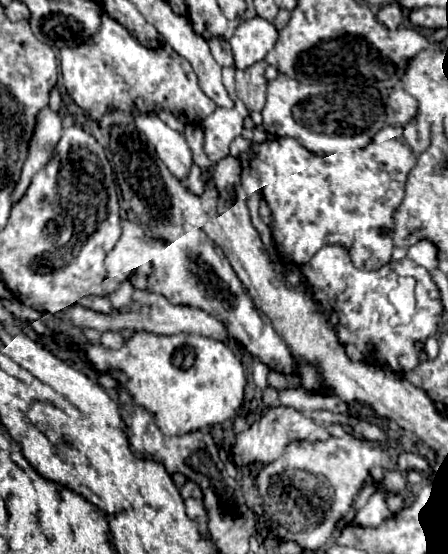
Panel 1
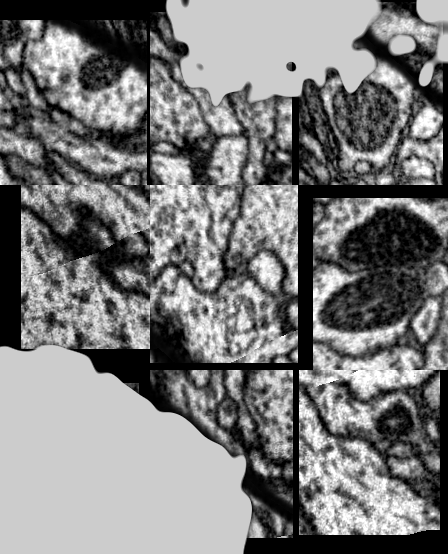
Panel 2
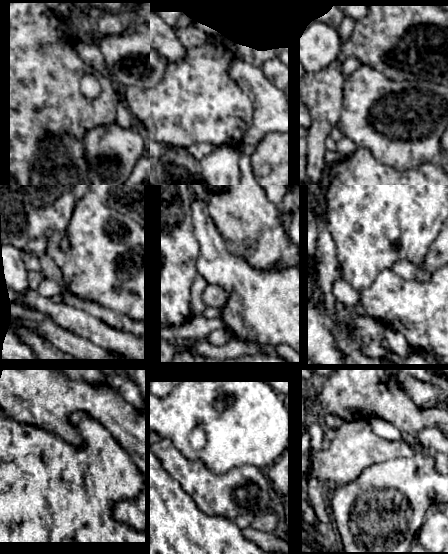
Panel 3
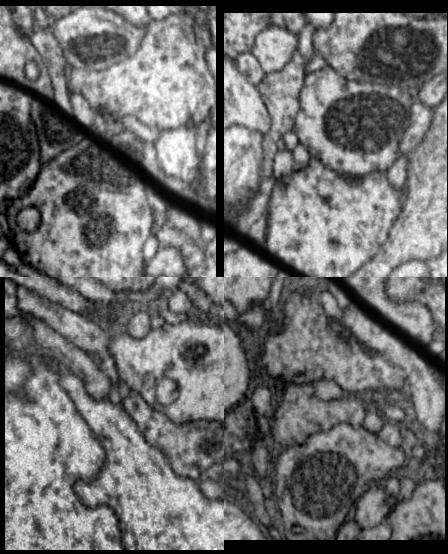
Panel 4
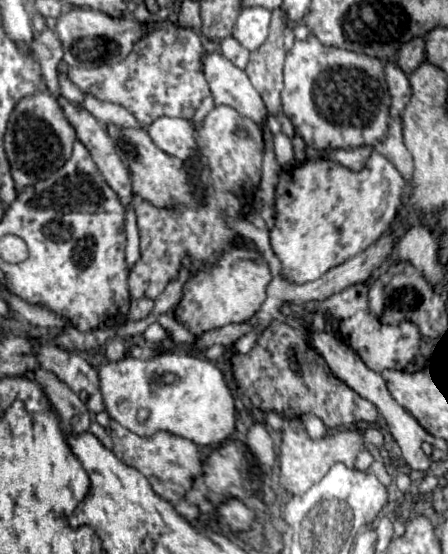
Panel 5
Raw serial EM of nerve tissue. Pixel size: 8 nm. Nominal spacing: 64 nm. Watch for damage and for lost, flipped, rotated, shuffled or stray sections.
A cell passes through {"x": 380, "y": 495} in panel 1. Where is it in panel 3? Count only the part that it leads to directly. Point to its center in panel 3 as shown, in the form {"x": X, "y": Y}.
{"x": 435, "y": 535}

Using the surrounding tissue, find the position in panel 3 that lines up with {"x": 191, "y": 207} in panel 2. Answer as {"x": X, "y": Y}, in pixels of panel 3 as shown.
{"x": 403, "y": 212}

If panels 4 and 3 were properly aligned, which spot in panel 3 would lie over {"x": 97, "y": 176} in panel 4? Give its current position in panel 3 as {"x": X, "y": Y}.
{"x": 128, "y": 203}

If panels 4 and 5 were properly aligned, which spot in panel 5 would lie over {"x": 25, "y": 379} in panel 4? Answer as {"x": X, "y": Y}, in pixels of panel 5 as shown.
{"x": 6, "y": 408}

